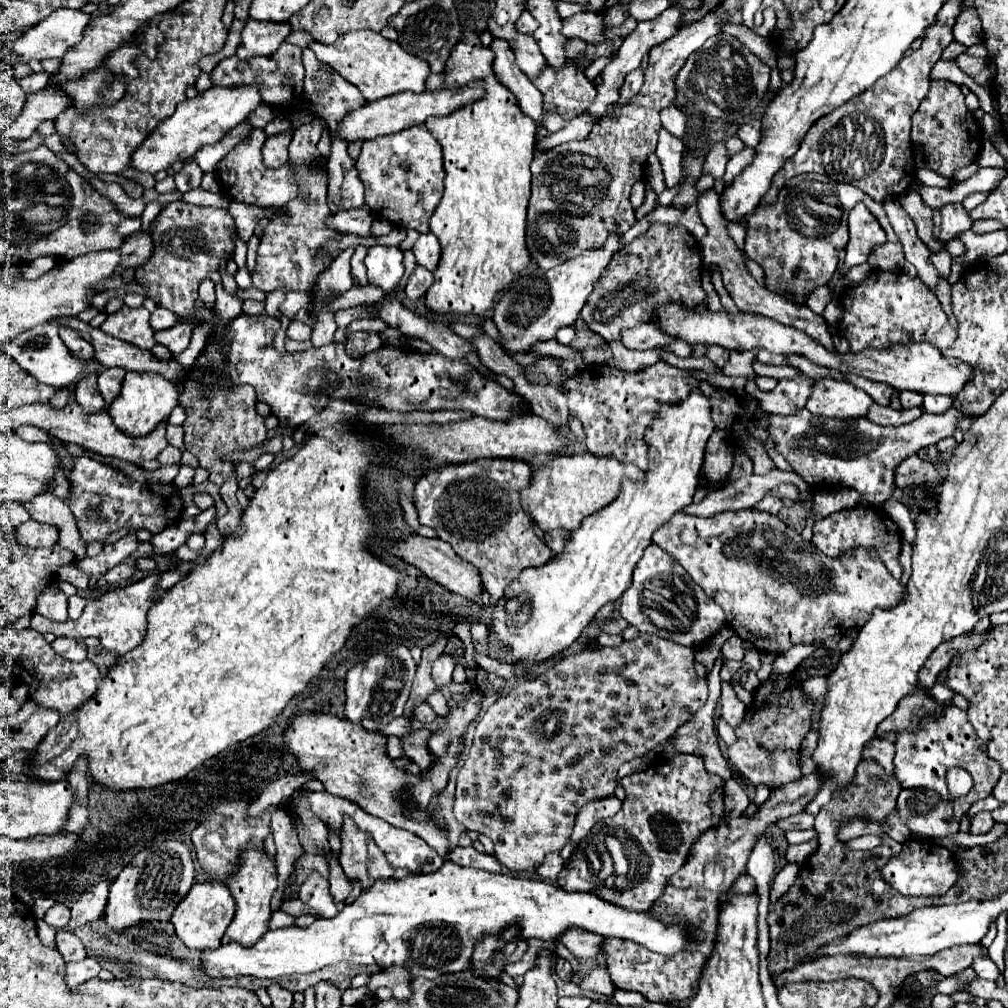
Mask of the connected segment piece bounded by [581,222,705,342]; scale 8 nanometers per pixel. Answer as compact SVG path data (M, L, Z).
M653 222L643 236L627 244L627 250L611 258L611 266L607 266L603 278L595 284L595 290L581 310L581 318L605 342L619 340L623 328L649 322L661 304L681 302L687 308L703 304L705 290L701 288L701 272L699 242L683 226Z

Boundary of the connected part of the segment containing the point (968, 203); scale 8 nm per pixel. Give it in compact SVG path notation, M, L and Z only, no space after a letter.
M979 192L979 194L969 194L961 204L963 204L963 208L969 212L969 210L973 210L975 206L979 206L981 202L985 202L987 200L987 194L989 192Z

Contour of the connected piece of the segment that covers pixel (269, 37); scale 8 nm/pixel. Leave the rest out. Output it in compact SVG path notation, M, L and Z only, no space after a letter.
M247 20L245 28L241 30L241 42L237 46L239 58L253 58L253 56L269 56L273 54L285 36L291 32L289 22L257 22Z

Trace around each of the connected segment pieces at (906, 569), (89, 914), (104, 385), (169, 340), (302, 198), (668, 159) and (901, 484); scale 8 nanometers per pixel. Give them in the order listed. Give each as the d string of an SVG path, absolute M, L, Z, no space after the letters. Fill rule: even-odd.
M903 542L899 562L901 562L901 566L903 566L903 578L901 578L901 582L907 584L907 580L909 580L909 576L911 576L911 546L909 546L907 542Z
M99 882L87 888L77 902L71 906L71 922L69 922L69 932L97 920L107 904L107 894L109 894L109 882Z
M107 368L99 374L99 392L107 404L111 404L113 398L119 394L123 376L125 376L123 368Z
M175 324L163 332L155 332L155 342L169 348L171 354L179 354L189 346L193 326L191 324Z
M313 118L309 124L303 124L293 132L287 166L295 176L299 192L295 200L277 208L277 212L269 220L265 234L261 234L259 238L261 244L257 250L257 266L251 270L251 280L253 280L253 286L263 292L273 292L279 288L283 288L285 292L301 290L309 294L309 298L313 298L315 302L327 302L335 294L315 292L315 282L317 282L317 276L325 268L329 268L329 264L339 256L339 252L355 246L373 246L373 244L399 246L406 237L407 230L399 227L395 227L391 233L382 237L361 238L355 234L343 234L325 224L325 218L331 216L331 210L327 206L327 170L317 152L317 142L321 138L323 126L325 126L323 118ZM329 240L339 242L335 252L327 252L325 246Z
M661 128L659 132L659 144L655 150L661 168L663 168L663 176L665 176L665 188L677 186L679 184L679 166L681 166L681 154L683 154L683 142L671 134L667 134L667 130Z
M911 456L903 460L897 466L897 476L895 476L895 486L897 488L907 488L909 484L939 484L939 474L931 462L921 460L919 456Z

